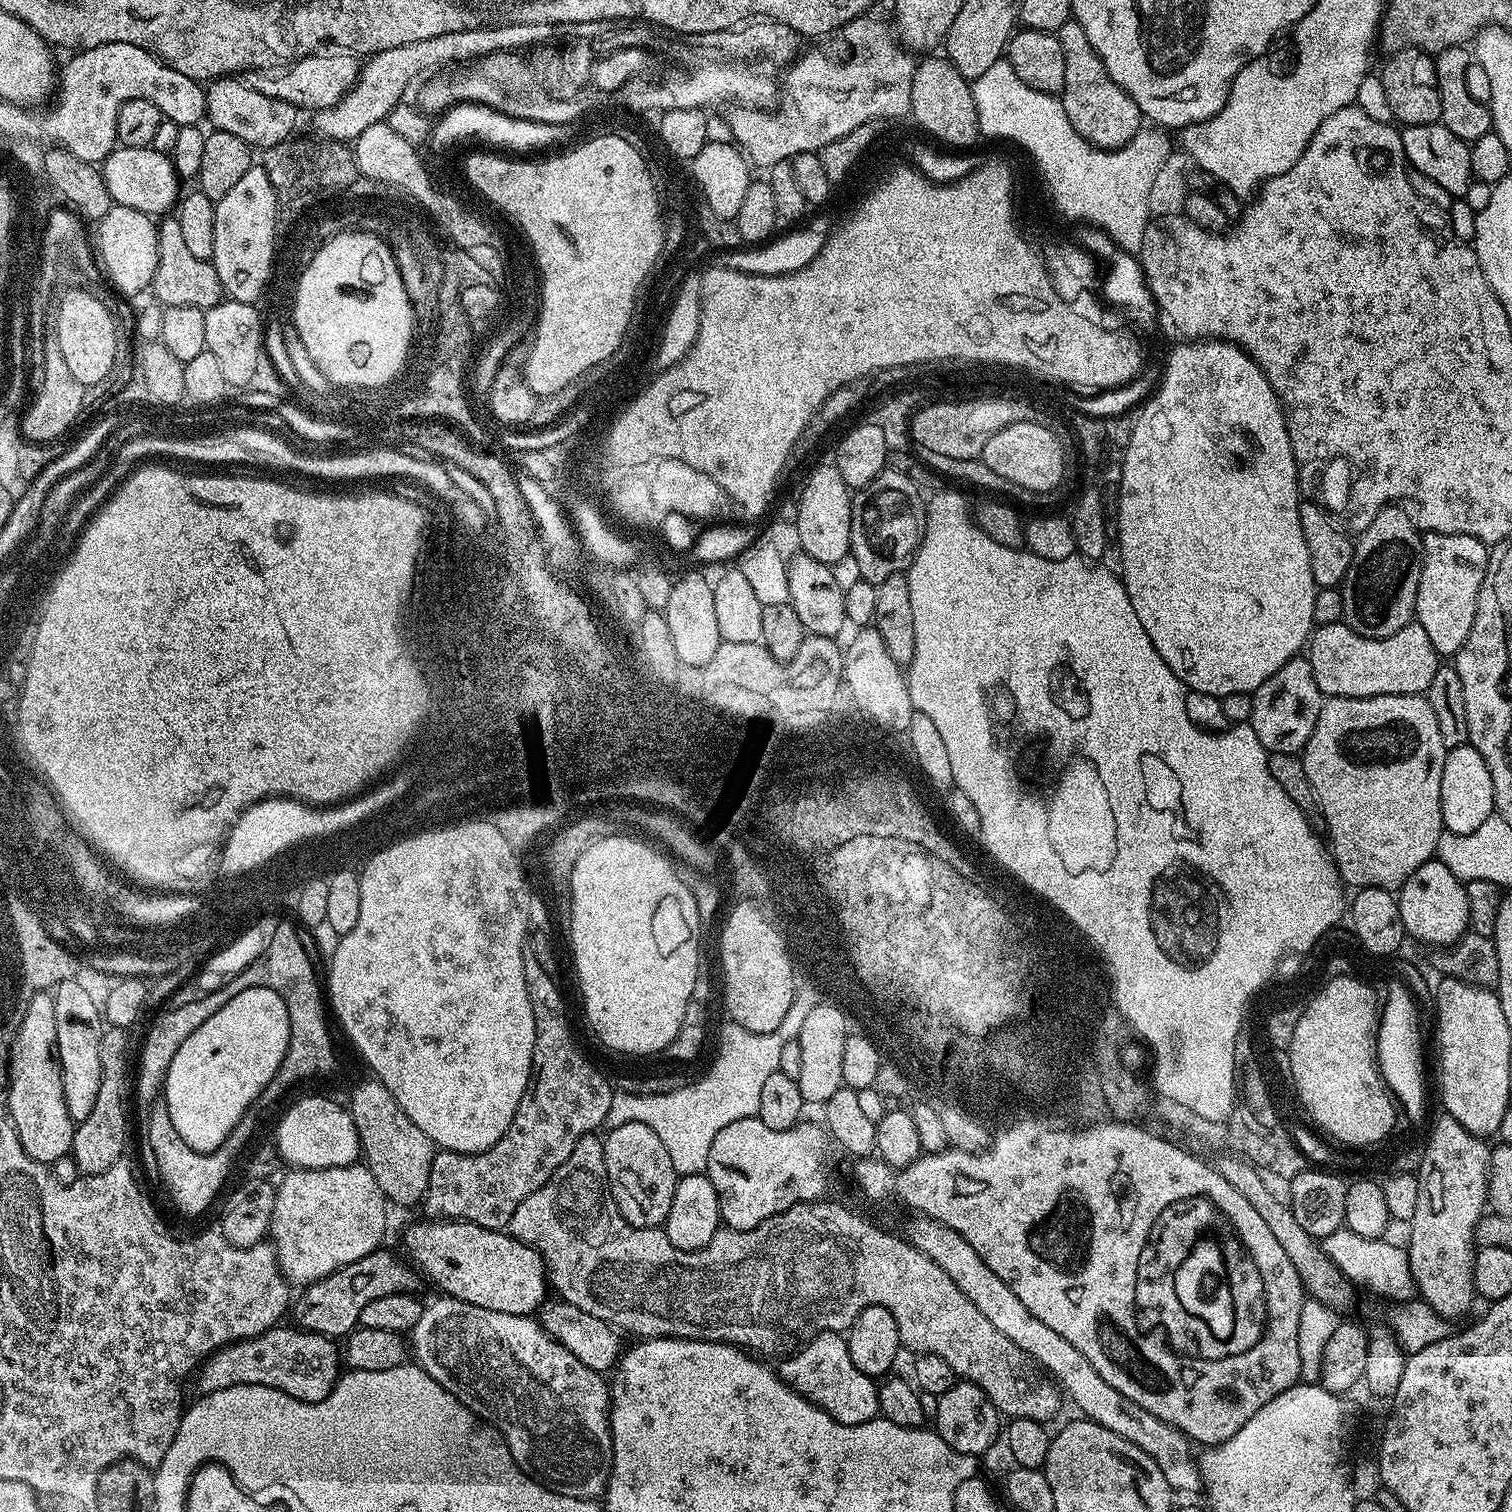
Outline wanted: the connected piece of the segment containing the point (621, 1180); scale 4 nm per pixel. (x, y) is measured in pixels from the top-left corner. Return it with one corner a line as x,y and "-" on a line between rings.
626,1122
626,1126
611,1129
603,1137
604,1157
608,1171
608,1185
612,1187
612,1196
616,1200
618,1210
626,1222
635,1228
658,1228
663,1225
664,1219
670,1214
670,1202
674,1202
674,1190
678,1179
674,1170
674,1162
670,1162
670,1154
666,1154
666,1146
662,1146
662,1138
650,1130
642,1122

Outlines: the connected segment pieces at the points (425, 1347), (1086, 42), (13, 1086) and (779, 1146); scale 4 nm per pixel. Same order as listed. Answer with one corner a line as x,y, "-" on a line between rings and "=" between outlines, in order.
441,1295
440,1300
428,1300
424,1305
422,1318
412,1327
410,1333
410,1356
413,1361
424,1371
434,1378
454,1398
458,1398
468,1409
481,1420
492,1425
499,1432
514,1462
525,1474
533,1476
539,1484
545,1484
550,1490
558,1494
566,1494
570,1498
582,1498
583,1500
596,1500
603,1497
604,1490
608,1486
608,1476
612,1473
612,1431
608,1421
608,1410
610,1407
610,1384
601,1373
590,1370
556,1341
546,1329
540,1325
539,1319
532,1316
515,1316
514,1314
502,1314
498,1310
482,1310
482,1306
474,1306
470,1302
462,1302
453,1296
=
1069,19
1058,33
1062,46
1062,58
1066,58
1066,82
1062,99
1066,118
1070,118
1070,126
1078,130
1078,134
1095,148
1121,148
1138,134
1142,127
1142,117
1138,110
1138,102
1106,74
1106,66
1102,66
1102,58
1090,46
1090,38
1086,38
1086,30
1078,26
1078,22
=
37,1001
29,1008
23,1032
16,1041
15,1064
12,1064
12,1075
7,1080
6,1103
18,1142
26,1154
30,1154
28,1146
56,1144
66,1144
67,1152
72,1151
76,1124
70,1118
70,1110
66,1110
66,1094
62,1090
62,1074
56,1054
49,1051
49,1041
54,1041
52,1032
55,1029
53,1003
=
755,1115
738,1118
738,1122
718,1130
714,1142
710,1142
706,1175
718,1190
720,1218
727,1227
739,1232
754,1230
782,1210
806,1200
819,1200
827,1193
830,1137
816,1124
801,1122
779,1132
770,1130

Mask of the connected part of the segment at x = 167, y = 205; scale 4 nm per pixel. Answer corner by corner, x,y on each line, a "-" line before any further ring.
117,146
113,148
110,155
104,159
102,171
104,173
104,181
106,182
106,190
110,190
110,198
113,204
130,206
130,210
145,212
147,216
153,218
163,217
177,207
178,197
181,195
180,187
182,187
182,181
180,177
176,175
176,168
172,164
171,155
157,152
153,147
121,148

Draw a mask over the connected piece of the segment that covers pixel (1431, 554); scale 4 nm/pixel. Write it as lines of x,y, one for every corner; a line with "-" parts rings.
1423,533
1424,565
1418,582
1415,623
1426,630
1437,657
1455,657
1474,626
1478,594
1488,569
1489,545
1470,534

